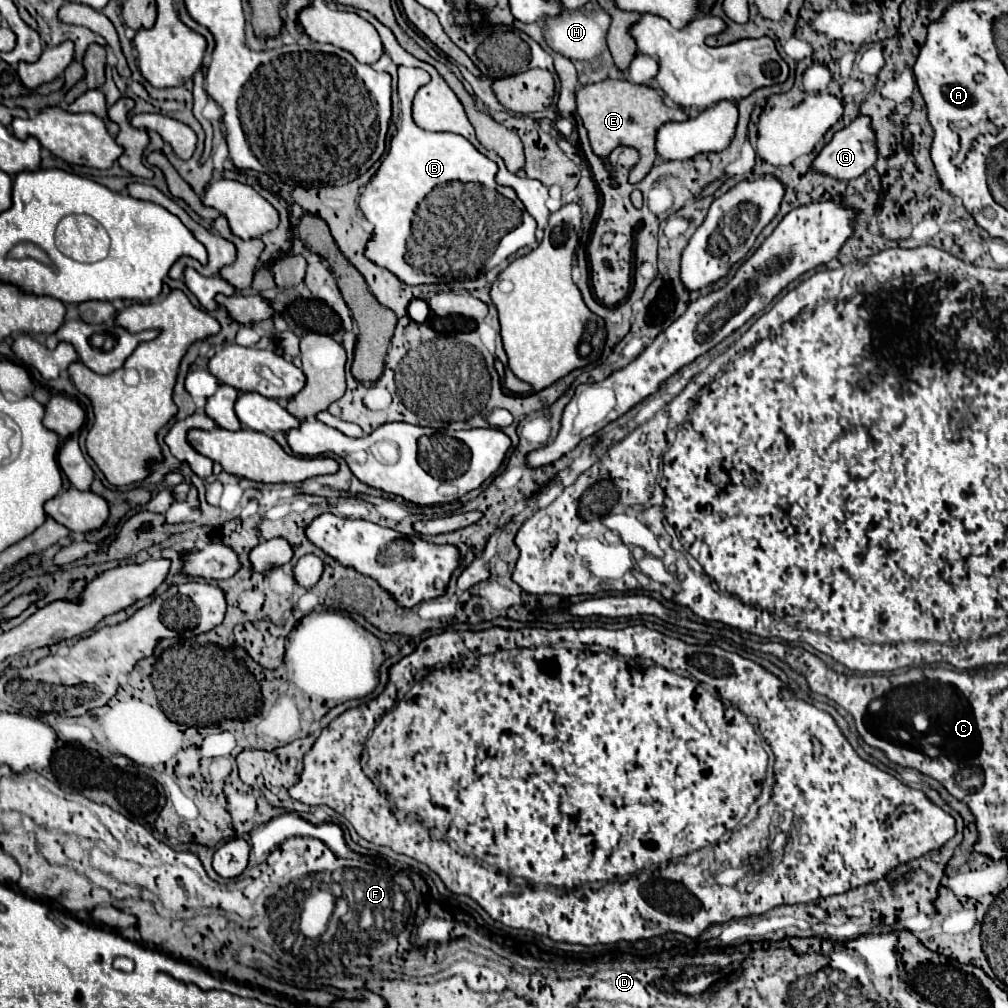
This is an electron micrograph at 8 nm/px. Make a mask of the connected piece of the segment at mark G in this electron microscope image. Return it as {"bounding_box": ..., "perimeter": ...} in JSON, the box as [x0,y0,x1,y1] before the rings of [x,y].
{"bounding_box":[815,114,877,180],"perimeter":[[[859,114],[849,126],[835,132],[833,140],[815,158],[815,170],[819,170],[821,174],[839,178],[839,180],[853,180],[853,178],[859,178],[871,166],[875,166],[875,162],[877,162],[875,130],[871,128],[871,118]]]}

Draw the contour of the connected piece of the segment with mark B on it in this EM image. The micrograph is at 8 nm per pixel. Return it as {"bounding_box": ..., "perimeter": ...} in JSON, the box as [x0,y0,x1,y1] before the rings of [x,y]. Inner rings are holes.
{"bounding_box":[359,112,537,286],"perimeter":[[[403,112],[401,126],[391,138],[385,160],[359,198],[365,218],[375,226],[371,244],[365,252],[367,258],[391,270],[399,280],[411,286],[481,276],[487,260],[505,234],[519,224],[537,228],[537,222],[525,212],[515,190],[499,186],[495,174],[497,164],[483,156],[469,140],[451,132],[437,134],[421,130],[411,114]],[[413,214],[415,230],[411,230]],[[405,252],[411,264],[405,260]]]}

